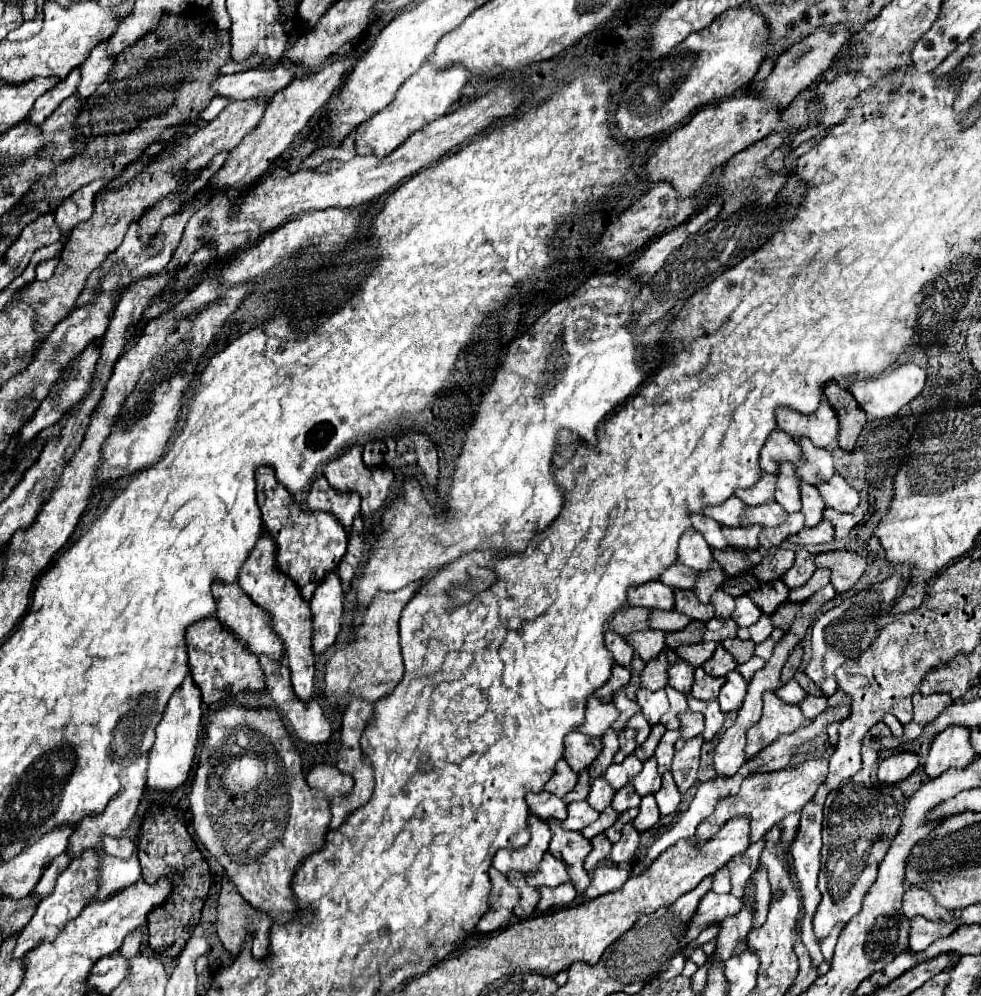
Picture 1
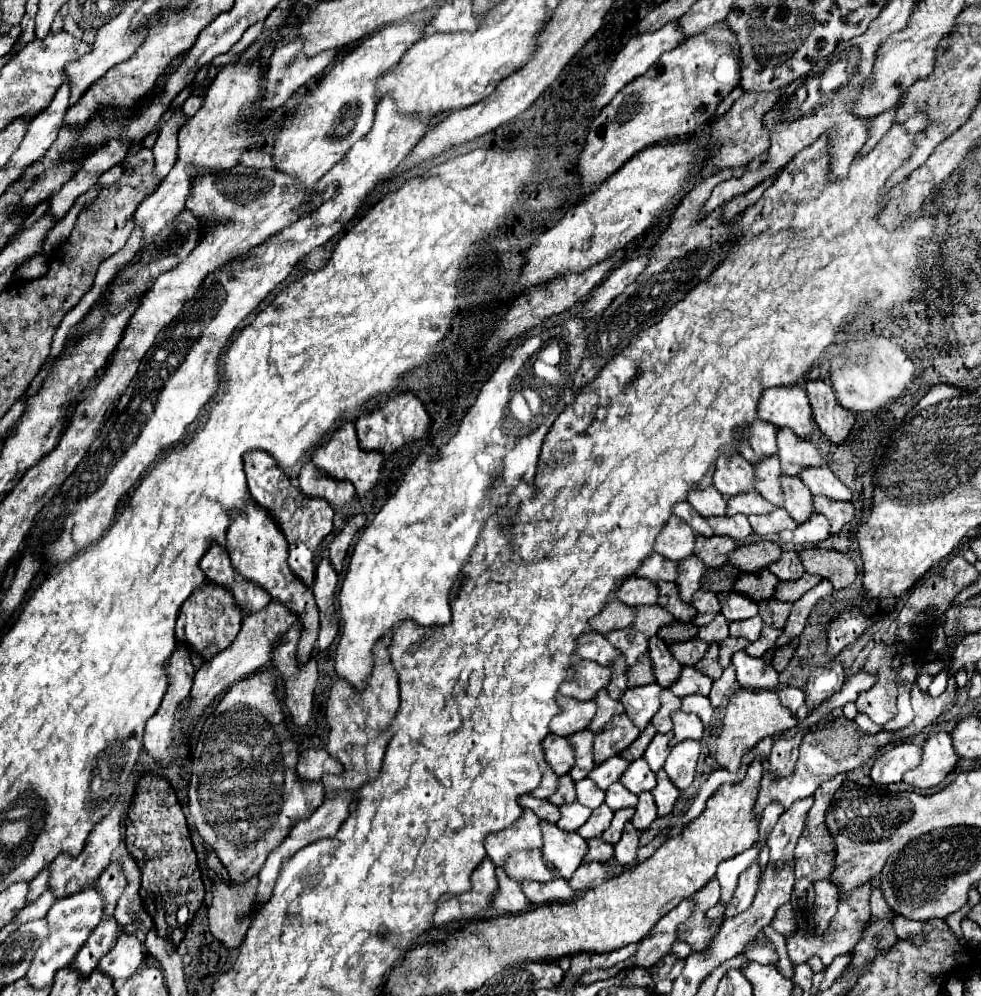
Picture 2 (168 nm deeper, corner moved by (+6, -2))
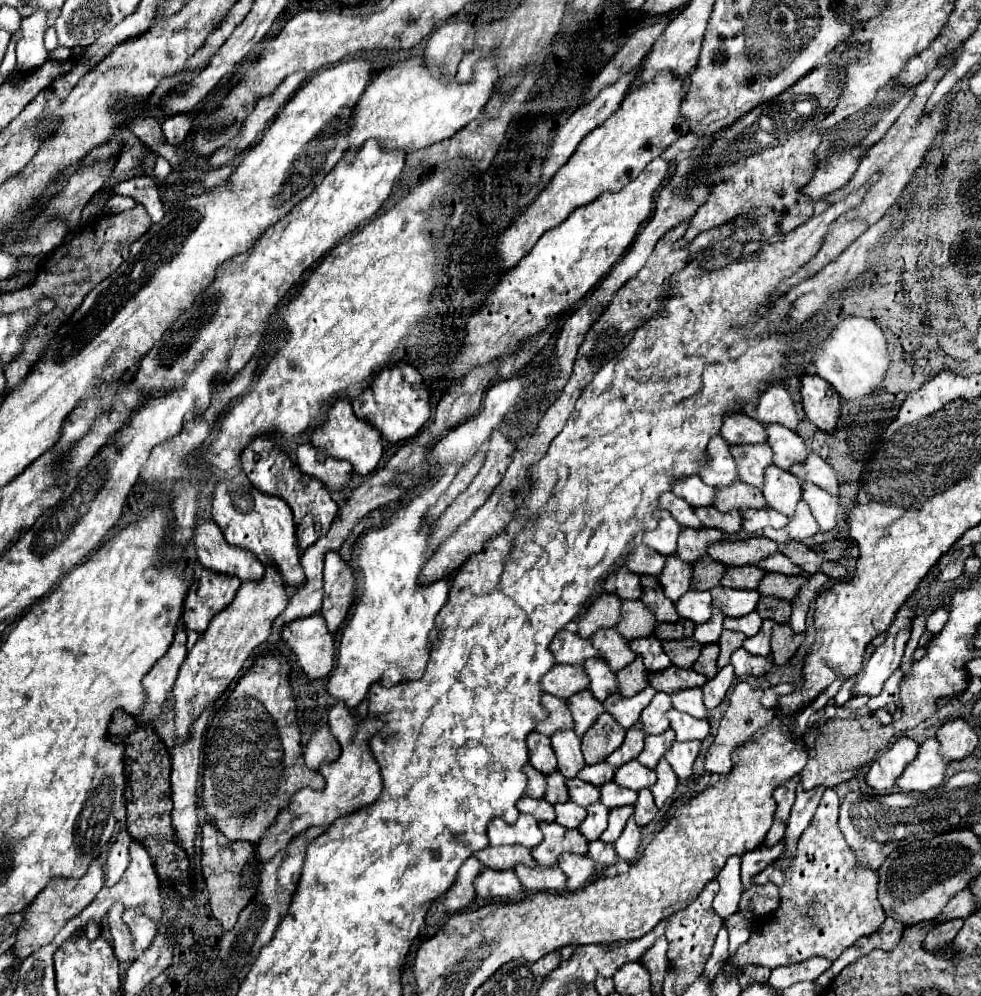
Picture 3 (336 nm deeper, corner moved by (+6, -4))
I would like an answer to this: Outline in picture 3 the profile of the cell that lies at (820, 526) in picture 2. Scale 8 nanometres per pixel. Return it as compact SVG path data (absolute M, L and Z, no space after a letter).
M799 501L797 509L795 509L795 517L787 523L787 527L783 527L781 531L777 531L775 535L771 533L769 537L773 537L775 541L779 541L785 535L787 541L809 541L817 533L819 533L819 525L817 525L815 517L811 515L807 503Z

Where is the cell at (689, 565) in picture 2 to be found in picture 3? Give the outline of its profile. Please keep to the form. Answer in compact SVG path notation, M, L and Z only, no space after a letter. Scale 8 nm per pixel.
M677 555L667 557L663 573L659 573L659 585L671 601L677 601L683 593L689 591L691 583L691 565L681 561Z

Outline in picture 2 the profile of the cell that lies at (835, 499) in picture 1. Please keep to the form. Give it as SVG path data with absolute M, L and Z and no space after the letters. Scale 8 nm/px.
M829 465L809 467L799 473L799 479L811 489L813 495L823 495L833 501L851 501L851 491L837 479Z

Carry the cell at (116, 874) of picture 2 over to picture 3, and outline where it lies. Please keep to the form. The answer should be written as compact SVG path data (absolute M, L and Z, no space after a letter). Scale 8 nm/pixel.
M115 903L115 905L109 909L107 917L103 919L103 921L107 921L109 927L111 927L113 946L115 947L114 952L115 955L117 955L117 959L121 961L121 965L135 961L135 951L133 951L132 948L133 937L130 930L123 924L123 921L121 921L123 909L125 909L125 907L123 907L121 903Z

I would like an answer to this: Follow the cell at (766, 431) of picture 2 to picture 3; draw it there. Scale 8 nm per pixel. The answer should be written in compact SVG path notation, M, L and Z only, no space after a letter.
M729 413L727 421L723 421L723 429L719 435L729 443L729 445L747 445L747 443L765 443L767 441L767 431L765 427L747 417L745 413Z

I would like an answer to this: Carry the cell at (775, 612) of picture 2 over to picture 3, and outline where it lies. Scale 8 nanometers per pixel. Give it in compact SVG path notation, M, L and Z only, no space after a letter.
M761 597L755 611L761 615L761 619L775 619L777 623L785 623L791 615L791 603L779 597Z

